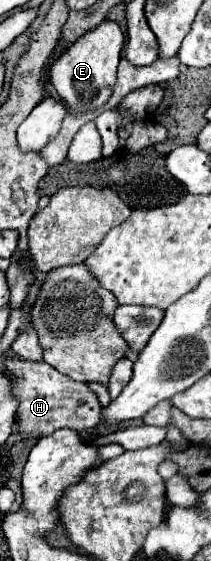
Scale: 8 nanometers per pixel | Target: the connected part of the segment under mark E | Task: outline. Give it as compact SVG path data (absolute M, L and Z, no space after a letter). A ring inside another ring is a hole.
M104 19L98 27L78 37L50 67L50 81L56 93L68 105L70 113L86 113L100 109L112 95L116 69L124 47L124 33L116 21Z

